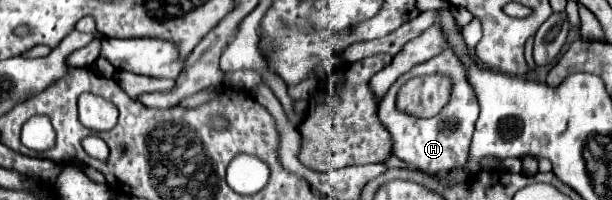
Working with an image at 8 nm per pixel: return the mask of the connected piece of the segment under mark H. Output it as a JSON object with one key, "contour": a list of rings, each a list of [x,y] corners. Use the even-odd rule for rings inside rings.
{"contour":[[[446,49],[444,53],[436,55],[434,59],[412,67],[406,75],[402,75],[392,87],[390,91],[384,95],[384,99],[378,105],[378,119],[384,123],[384,127],[388,129],[390,137],[392,137],[392,153],[422,169],[422,171],[430,171],[430,173],[438,173],[438,171],[450,171],[450,169],[460,169],[464,167],[466,159],[468,159],[468,147],[470,147],[470,139],[474,133],[474,123],[478,119],[480,113],[480,105],[476,101],[476,91],[472,89],[472,83],[468,81],[468,71],[462,65],[462,61],[456,57],[456,53],[452,53],[452,49]],[[454,67],[458,67],[458,75],[454,75]],[[432,73],[442,73],[442,75],[450,75],[454,79],[454,93],[452,99],[448,101],[448,105],[430,119],[422,119],[422,117],[412,117],[406,113],[400,113],[396,109],[396,93],[398,89],[416,75],[432,75]]]}

